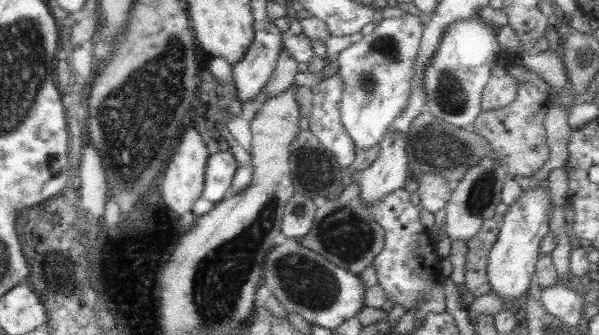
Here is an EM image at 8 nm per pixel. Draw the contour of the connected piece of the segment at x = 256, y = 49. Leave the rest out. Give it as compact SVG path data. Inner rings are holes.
M273 20L254 32L251 47L245 58L232 66L237 96L241 103L257 102L259 93L268 84L284 50L283 34Z

